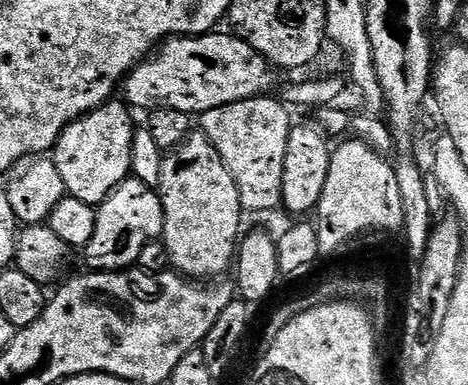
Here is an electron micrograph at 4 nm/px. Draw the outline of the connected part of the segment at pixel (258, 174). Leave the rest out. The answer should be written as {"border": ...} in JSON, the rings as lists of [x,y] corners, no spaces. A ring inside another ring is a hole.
{"border":[[[271,96],[245,99],[214,107],[200,115],[200,131],[213,142],[238,187],[238,200],[246,213],[267,212],[282,203],[285,151],[293,127],[290,109]]]}

